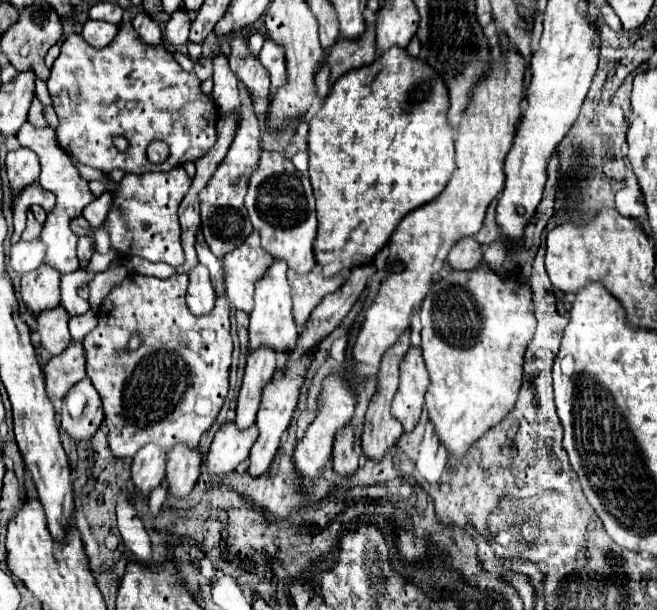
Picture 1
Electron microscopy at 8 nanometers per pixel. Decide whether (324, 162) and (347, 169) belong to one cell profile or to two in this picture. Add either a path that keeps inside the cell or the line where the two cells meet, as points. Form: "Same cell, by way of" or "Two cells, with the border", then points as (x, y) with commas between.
Same cell, by way of (339, 180)

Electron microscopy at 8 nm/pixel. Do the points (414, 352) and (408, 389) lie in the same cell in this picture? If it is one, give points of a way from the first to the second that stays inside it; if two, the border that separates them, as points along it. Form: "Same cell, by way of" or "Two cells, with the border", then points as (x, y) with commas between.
Same cell, by way of (405, 371)

